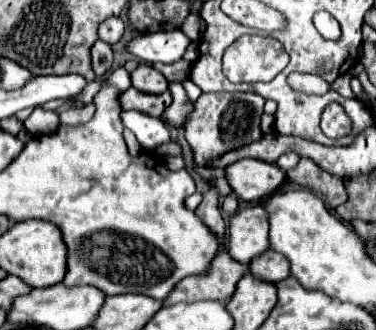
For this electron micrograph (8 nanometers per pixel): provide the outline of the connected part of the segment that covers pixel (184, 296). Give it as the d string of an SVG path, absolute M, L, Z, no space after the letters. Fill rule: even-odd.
M226 251L218 253L216 261L212 261L208 275L204 277L186 277L176 285L164 305L176 303L194 303L194 301L228 301L236 291L236 283L248 273L248 265L234 261Z

